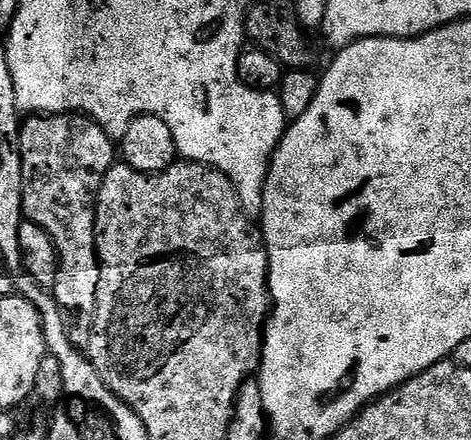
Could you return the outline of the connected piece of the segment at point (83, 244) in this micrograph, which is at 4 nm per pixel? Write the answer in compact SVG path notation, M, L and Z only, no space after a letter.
M79 112L74 114L33 114L23 119L20 127L20 155L22 156L22 208L27 221L38 224L56 245L60 259L56 279L50 289L57 304L64 309L68 339L75 346L87 347L98 304L100 257L96 251L96 201L106 172L118 162L118 146L113 138L94 119Z

